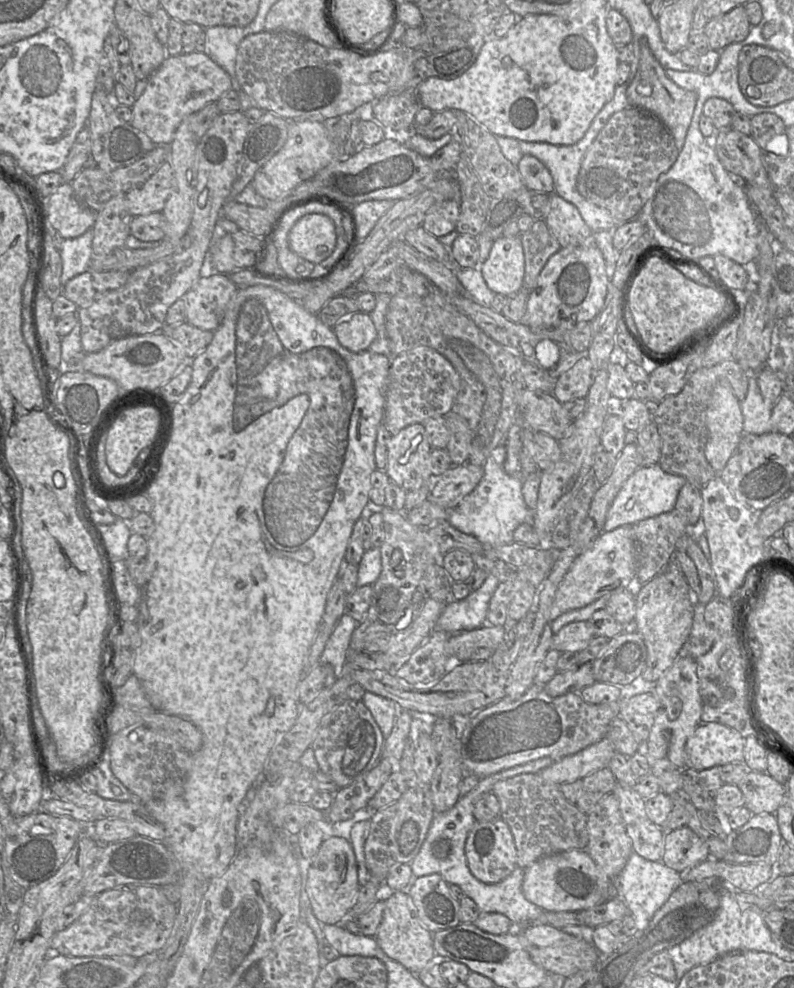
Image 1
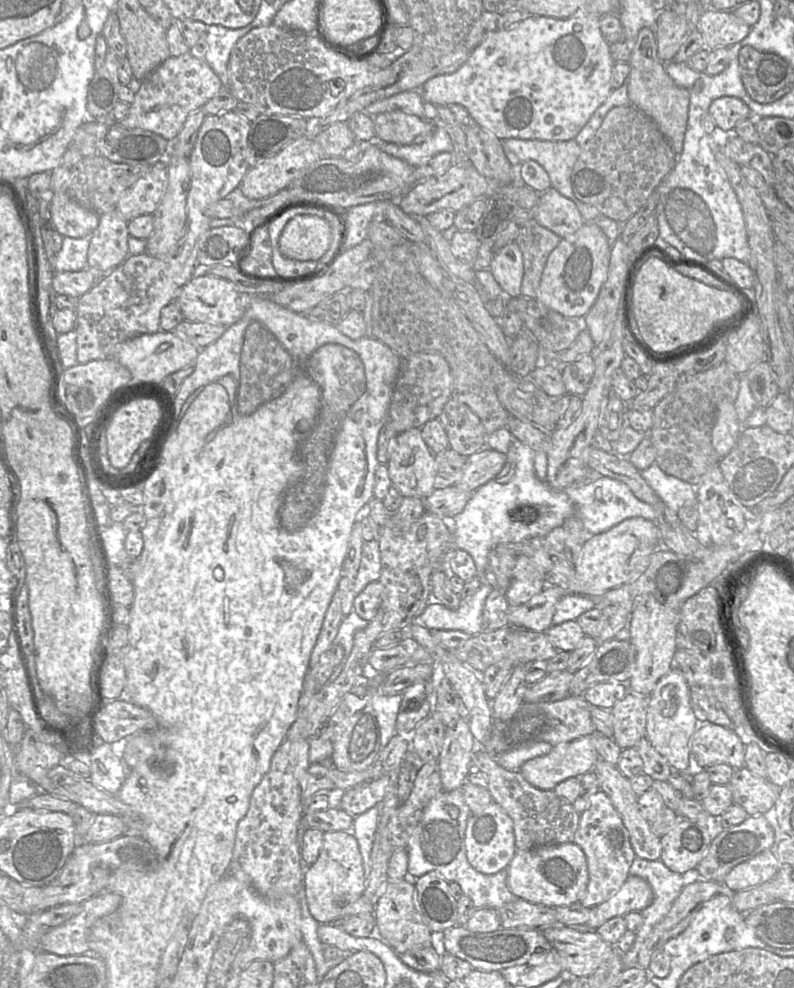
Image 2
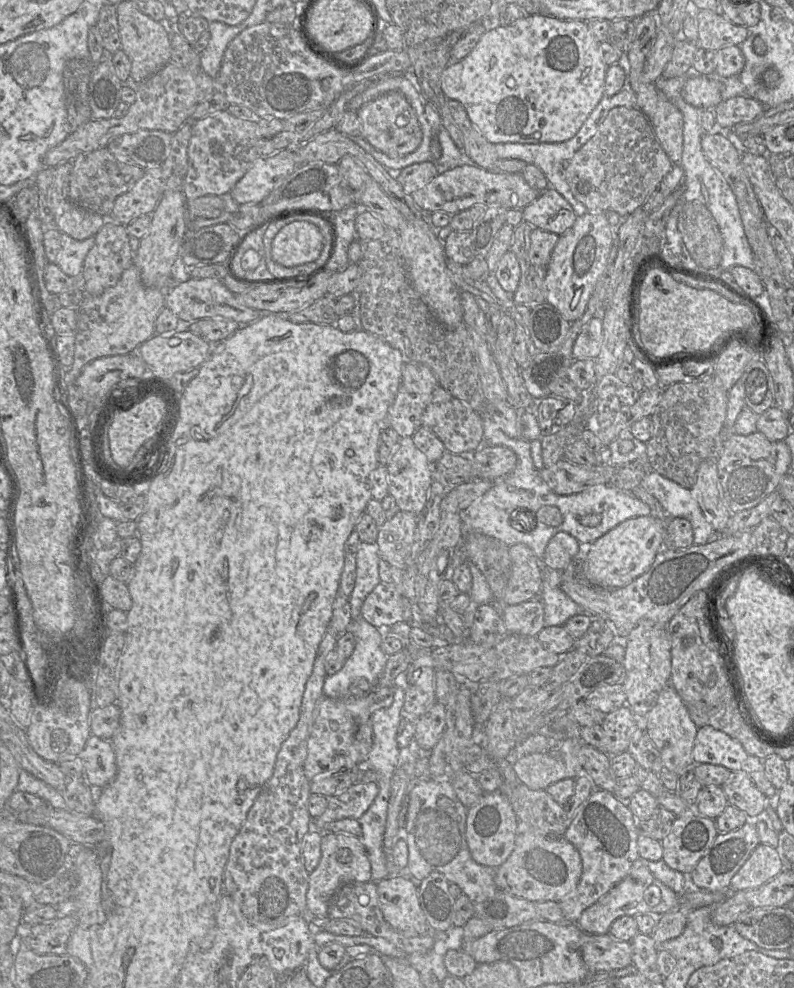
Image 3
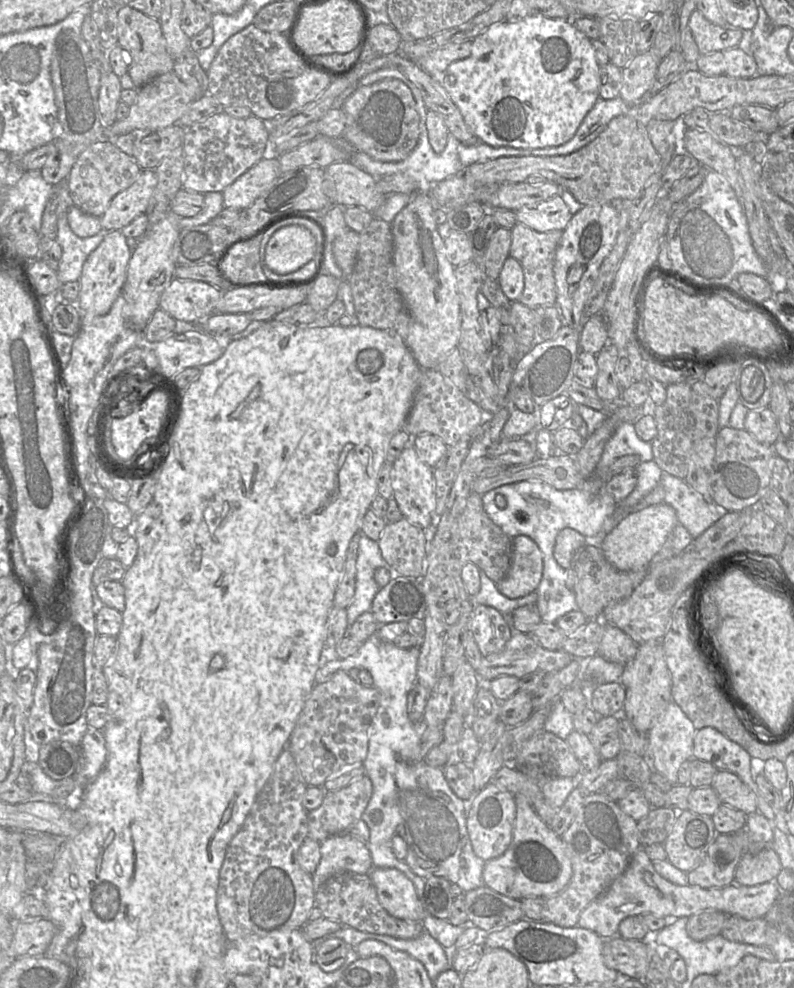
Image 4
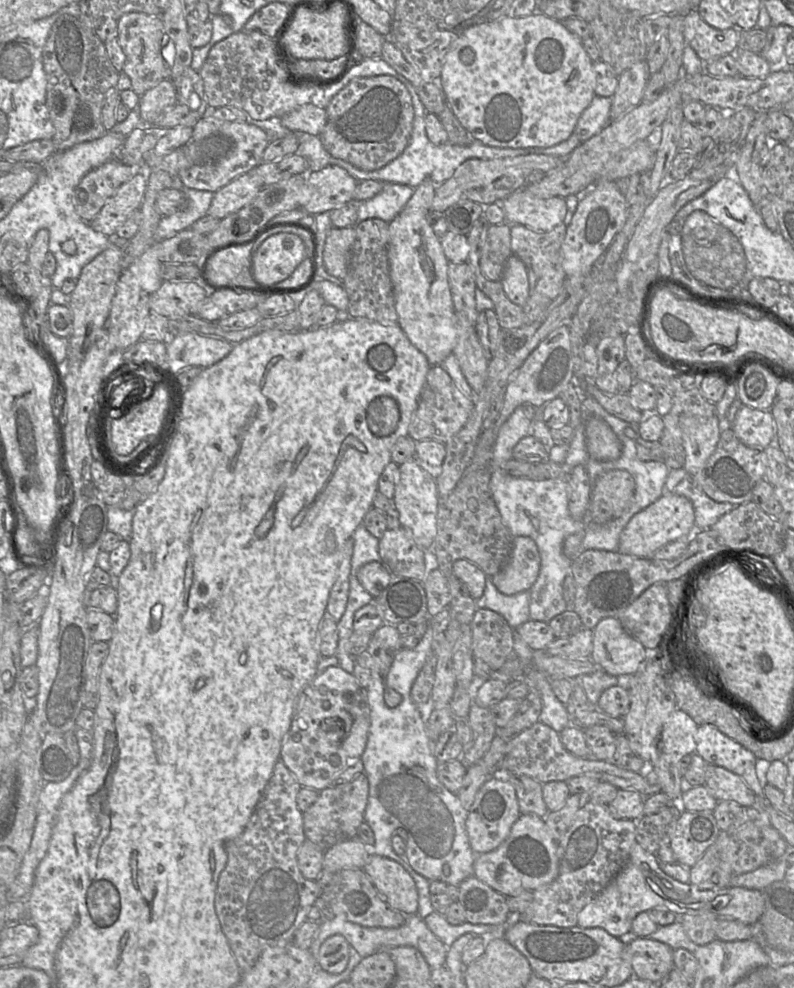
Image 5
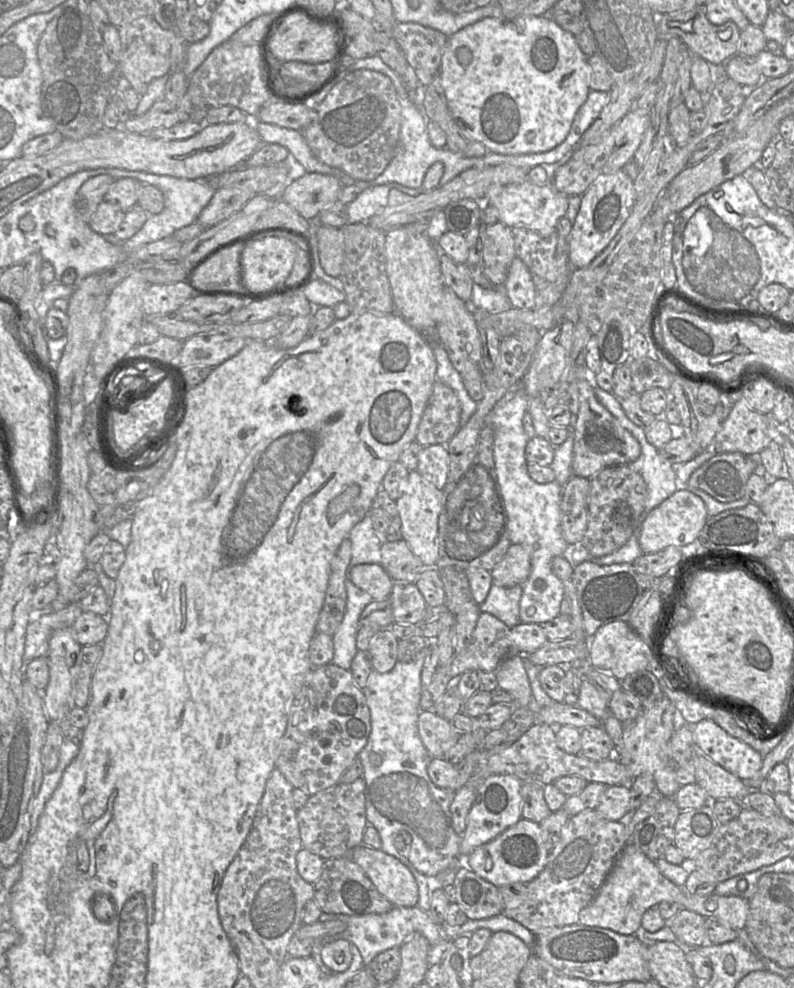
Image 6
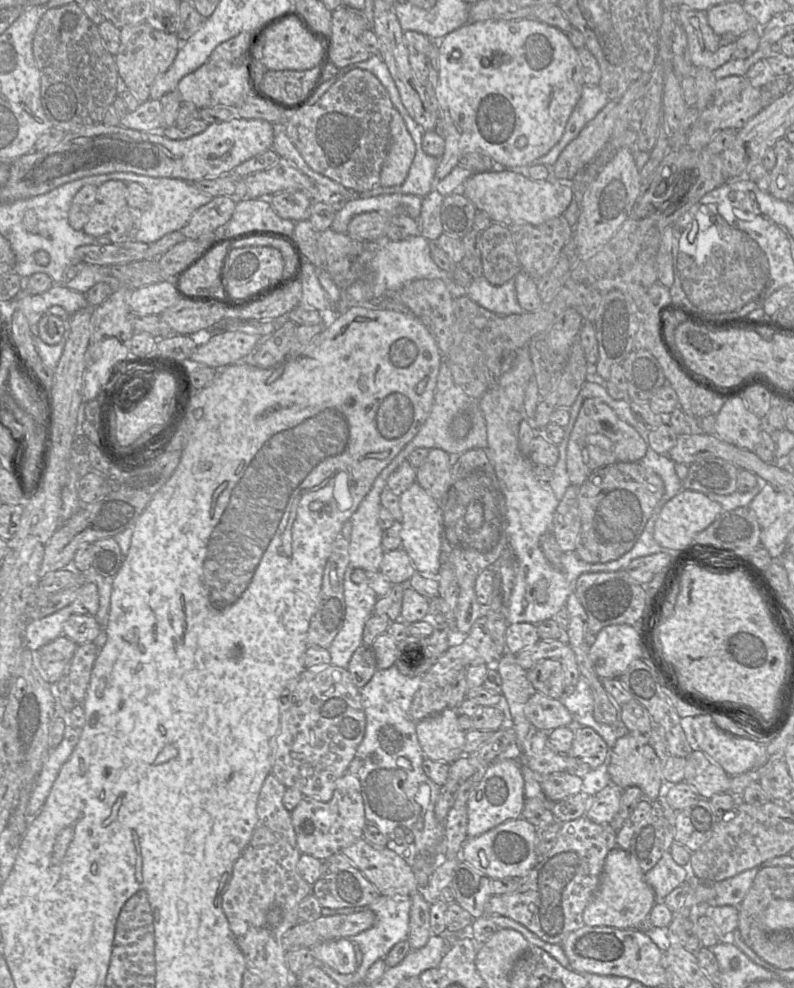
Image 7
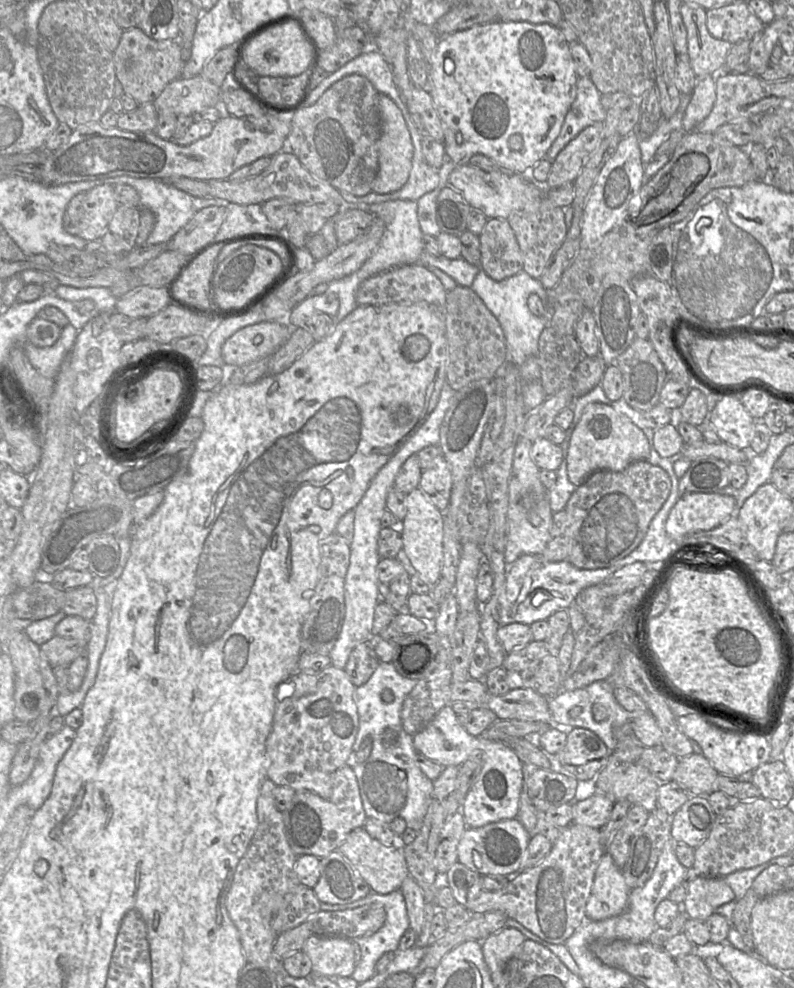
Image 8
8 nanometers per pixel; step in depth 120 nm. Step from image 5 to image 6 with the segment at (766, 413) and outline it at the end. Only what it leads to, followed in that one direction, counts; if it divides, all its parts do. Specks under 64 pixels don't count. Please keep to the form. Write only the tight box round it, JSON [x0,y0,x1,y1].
[712,397,769,456]

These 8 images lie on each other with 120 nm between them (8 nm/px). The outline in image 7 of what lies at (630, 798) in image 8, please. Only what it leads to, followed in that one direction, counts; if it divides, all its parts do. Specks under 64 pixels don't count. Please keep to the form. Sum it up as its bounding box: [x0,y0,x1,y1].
[607,723,668,802]

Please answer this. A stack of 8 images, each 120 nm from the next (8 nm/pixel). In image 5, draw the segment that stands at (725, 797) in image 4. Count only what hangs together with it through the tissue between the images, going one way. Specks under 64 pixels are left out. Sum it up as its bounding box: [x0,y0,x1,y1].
[705,764,756,808]

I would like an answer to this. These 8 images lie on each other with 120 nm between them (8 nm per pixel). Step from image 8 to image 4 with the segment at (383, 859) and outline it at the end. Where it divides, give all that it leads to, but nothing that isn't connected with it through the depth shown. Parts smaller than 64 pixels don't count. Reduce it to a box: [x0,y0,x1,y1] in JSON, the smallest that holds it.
[370,868,425,922]

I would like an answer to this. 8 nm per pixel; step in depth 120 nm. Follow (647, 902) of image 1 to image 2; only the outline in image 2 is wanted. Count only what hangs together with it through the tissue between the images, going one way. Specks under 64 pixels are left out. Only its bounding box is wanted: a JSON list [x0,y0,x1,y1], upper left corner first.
[622,857,686,969]

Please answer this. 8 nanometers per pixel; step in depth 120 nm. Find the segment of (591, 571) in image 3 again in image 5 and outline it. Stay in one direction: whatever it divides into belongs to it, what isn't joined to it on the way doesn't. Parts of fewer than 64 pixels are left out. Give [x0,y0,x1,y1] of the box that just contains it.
[618,493,694,558]

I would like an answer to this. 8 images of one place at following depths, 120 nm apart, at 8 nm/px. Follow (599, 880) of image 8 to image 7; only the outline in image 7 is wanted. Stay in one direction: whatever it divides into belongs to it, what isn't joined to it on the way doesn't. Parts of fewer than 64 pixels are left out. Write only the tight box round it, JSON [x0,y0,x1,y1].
[583,847,656,929]

